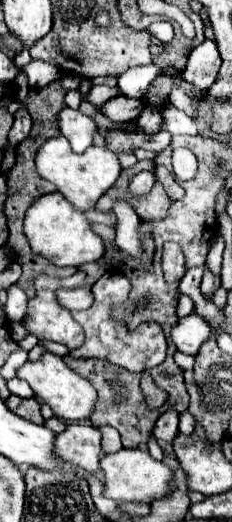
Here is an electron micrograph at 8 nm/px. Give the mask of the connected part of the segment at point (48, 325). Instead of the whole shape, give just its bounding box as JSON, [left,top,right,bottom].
[23,272,85,348]

